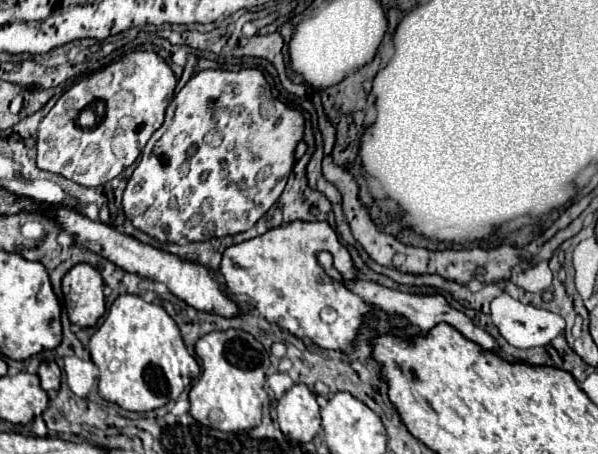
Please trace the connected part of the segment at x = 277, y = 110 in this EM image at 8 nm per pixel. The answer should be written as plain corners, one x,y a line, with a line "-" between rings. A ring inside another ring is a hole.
203,70
199,74
193,74
191,80
175,94
173,100
175,100
177,108
175,108
171,130
155,142
155,146
151,148
149,154
141,156
139,166
133,170
133,174
127,182
127,188
123,194
123,212
125,212
127,220
141,232
145,232
161,242
177,242
181,238
185,238
189,242
203,242
209,238
223,238
223,236
233,236
233,234
249,230
275,204
275,200
279,198
279,192
283,192
283,188
287,184
287,178
295,164
295,158
293,158
295,146
303,138
303,116
297,110
287,108
281,100
271,96
269,84
259,70
239,70
239,72

